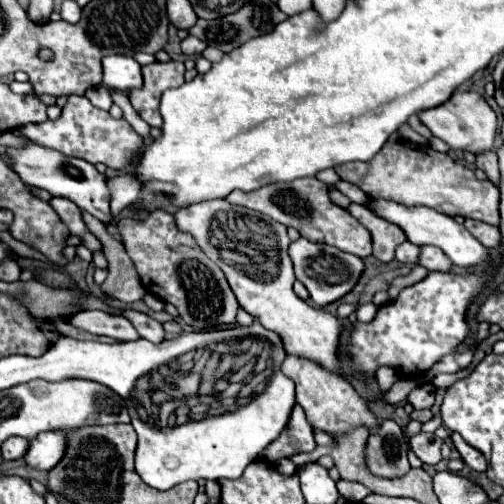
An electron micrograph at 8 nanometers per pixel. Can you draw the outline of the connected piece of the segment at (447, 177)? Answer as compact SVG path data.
M388 141L372 161L352 161L338 165L336 173L344 181L358 185L370 199L388 199L406 207L424 205L444 215L462 215L496 227L500 225L498 187L494 187L490 181L478 181L470 167L450 159L446 153L434 151L432 147L416 145L410 141Z

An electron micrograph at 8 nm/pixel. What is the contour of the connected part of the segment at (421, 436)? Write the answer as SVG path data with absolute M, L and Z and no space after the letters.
M424 431L410 437L412 451L422 459L422 463L428 463L428 465L436 465L442 459L440 455L442 443L444 441L440 437L436 437L434 433L424 433Z

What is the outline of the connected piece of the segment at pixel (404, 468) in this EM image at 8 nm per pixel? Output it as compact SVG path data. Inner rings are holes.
M392 419L384 421L376 431L370 433L364 445L364 461L370 473L378 477L402 477L410 471L408 463L408 441L400 425ZM370 449L376 449L370 455Z

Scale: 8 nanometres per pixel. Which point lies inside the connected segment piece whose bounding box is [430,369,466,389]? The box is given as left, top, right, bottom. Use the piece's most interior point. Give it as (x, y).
(442, 380)

